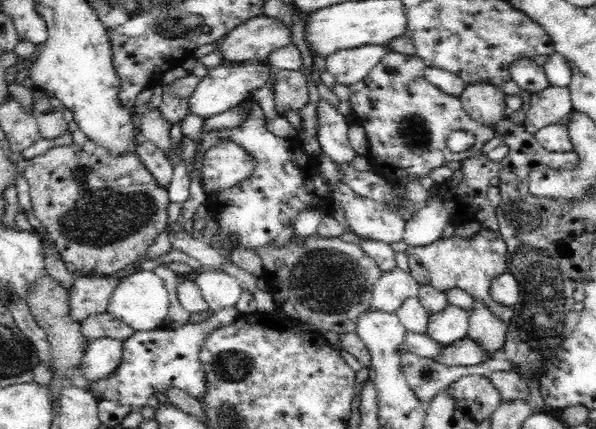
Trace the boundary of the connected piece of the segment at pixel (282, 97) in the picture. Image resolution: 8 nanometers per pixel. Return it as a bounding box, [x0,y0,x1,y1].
[272,70,308,117]

